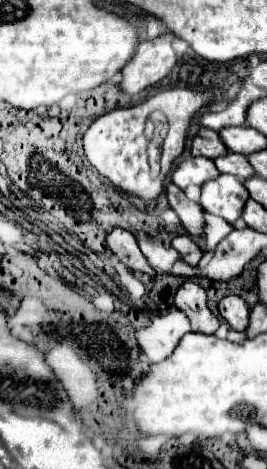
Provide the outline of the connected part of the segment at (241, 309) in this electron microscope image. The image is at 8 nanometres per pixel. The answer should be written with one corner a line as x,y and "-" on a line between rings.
226,296
218,302
218,312
220,316
238,332
244,332
248,326
248,316
250,308
240,296

